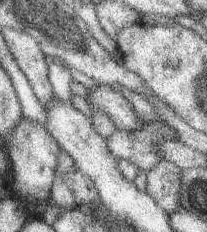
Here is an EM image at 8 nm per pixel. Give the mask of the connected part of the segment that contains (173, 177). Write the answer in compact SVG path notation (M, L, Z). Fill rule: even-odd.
M159 159L157 165L145 171L147 183L145 183L145 193L155 201L157 207L167 211L169 215L173 211L181 209L181 197L179 197L179 175L181 169L165 159Z

